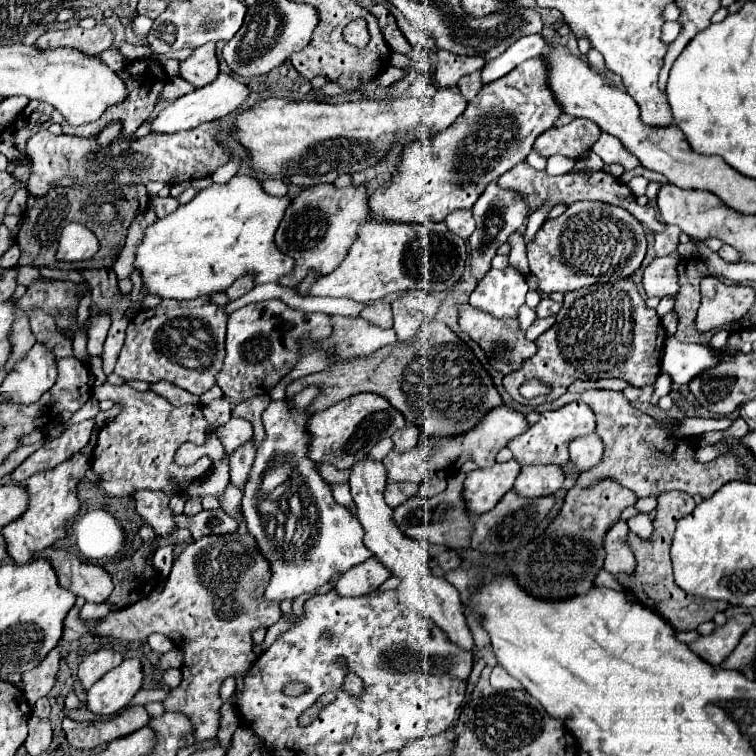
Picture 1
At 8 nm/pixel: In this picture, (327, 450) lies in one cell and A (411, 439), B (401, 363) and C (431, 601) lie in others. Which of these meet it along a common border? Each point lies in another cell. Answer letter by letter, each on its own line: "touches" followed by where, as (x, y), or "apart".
A: touches (399, 429)
B: touches (369, 392)
C: touches (358, 461)

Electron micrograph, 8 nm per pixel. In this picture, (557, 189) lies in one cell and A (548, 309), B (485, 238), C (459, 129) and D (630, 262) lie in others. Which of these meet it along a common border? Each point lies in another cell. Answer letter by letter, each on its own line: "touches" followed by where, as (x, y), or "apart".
A: apart
B: touches (523, 194)
C: touches (513, 167)
D: touches (614, 205)

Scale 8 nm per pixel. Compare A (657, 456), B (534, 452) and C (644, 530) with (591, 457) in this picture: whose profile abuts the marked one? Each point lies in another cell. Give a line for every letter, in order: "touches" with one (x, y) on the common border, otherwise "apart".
A: touches (602, 454)
B: touches (574, 439)
C: apart

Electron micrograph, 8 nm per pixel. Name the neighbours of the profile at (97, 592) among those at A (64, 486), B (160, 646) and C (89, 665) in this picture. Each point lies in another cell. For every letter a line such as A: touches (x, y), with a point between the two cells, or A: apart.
A: touches (44, 550)
B: apart
C: apart

